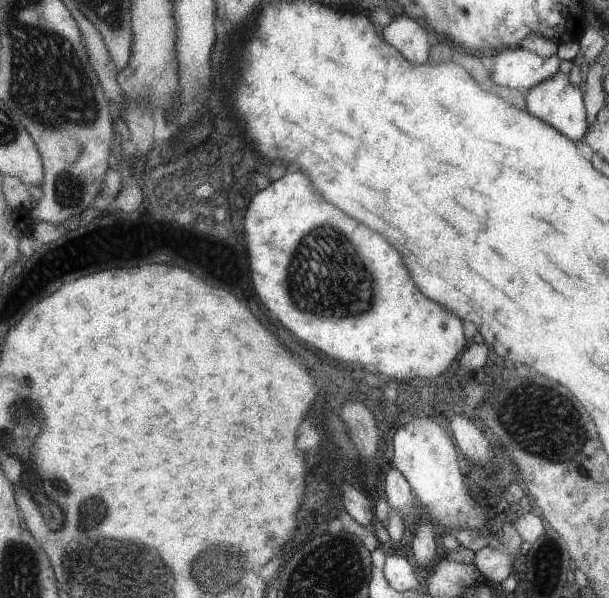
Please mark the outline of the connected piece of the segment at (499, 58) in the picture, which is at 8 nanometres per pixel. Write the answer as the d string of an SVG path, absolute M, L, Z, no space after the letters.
M515 47L492 54L491 58L489 84L503 88L521 89L525 92L558 73L559 61L556 54L540 58L526 49Z

